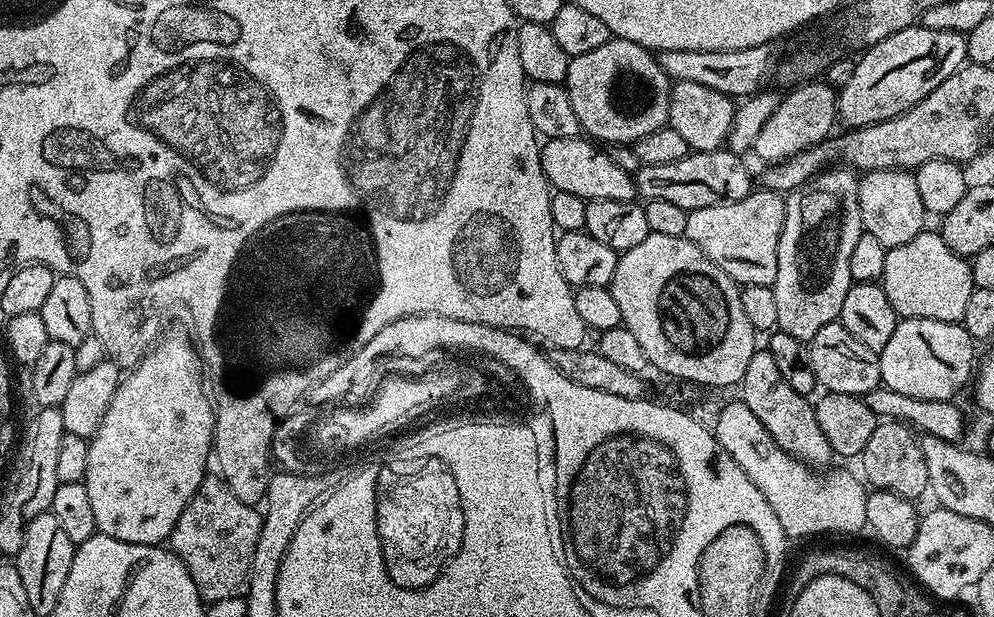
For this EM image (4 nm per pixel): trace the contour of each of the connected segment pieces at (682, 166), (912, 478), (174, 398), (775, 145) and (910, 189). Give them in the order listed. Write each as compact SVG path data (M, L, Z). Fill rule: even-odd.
M727 147L715 148L709 152L689 151L689 160L687 156L679 158L676 162L667 163L668 168L662 168L660 165L643 165L635 172L634 181L636 191L645 201L662 200L670 202L674 206L682 206L688 213L694 210L702 210L706 206L718 206L719 204L729 204L738 202L746 198L754 191L752 176L748 173L748 168L744 165L746 162L744 156L736 156L728 151Z
M885 419L877 423L876 429L858 460L859 463L864 463L863 479L869 485L872 483L873 489L893 492L913 502L919 501L918 498L923 492L929 491L926 458L920 449L917 433L909 425L899 420Z
M165 335L149 351L148 355L143 356L139 364L121 379L116 392L113 394L113 400L105 412L105 416L97 426L96 432L88 440L86 474L82 482L86 486L86 494L90 494L90 506L94 510L96 530L110 538L118 538L127 544L154 544L160 546L171 537L174 526L182 514L182 510L186 510L190 498L194 498L194 494L200 488L201 482L204 481L204 477L210 468L210 457L214 452L212 446L214 408L210 403L209 397L206 395L205 385L202 383L202 361L198 355L197 345L187 335L184 335L185 337L167 336Z
M804 82L793 87L792 92L781 95L778 110L770 116L766 126L758 133L752 152L765 165L777 164L802 150L829 139L833 126L837 123L837 89L827 82Z
M878 170L865 172L859 177L860 209L865 232L874 234L878 242L886 249L902 246L902 242L910 242L910 238L925 231L926 213L922 206L922 198L918 195L918 182L915 175L908 170Z

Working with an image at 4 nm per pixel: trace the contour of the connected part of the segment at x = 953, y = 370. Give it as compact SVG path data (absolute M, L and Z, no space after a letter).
M934 318L901 319L894 334L890 334L890 342L878 353L880 383L906 398L951 400L967 380L969 383L973 379L977 356L972 347L973 338L963 323L938 322Z

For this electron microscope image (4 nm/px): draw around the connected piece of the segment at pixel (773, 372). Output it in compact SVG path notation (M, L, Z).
M758 350L754 358L750 358L750 366L746 366L746 374L742 381L743 388L744 404L750 406L754 418L762 422L770 438L774 438L774 442L778 442L778 446L786 450L786 454L790 454L795 460L801 460L803 464L816 470L823 469L828 466L823 464L834 460L830 443L818 424L813 401L809 397L798 394L798 390L790 390L790 382L782 378L774 358L766 350Z

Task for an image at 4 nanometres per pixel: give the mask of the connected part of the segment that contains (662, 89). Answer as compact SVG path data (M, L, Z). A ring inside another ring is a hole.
M611 38L582 56L584 60L577 56L569 59L566 87L581 129L593 141L604 146L633 146L667 125L673 81L669 80L659 59L649 49L629 40ZM592 72L596 72L596 80L612 80L613 83L580 88L580 80L588 84L588 80L592 80ZM600 72L604 72L604 76L600 76Z

